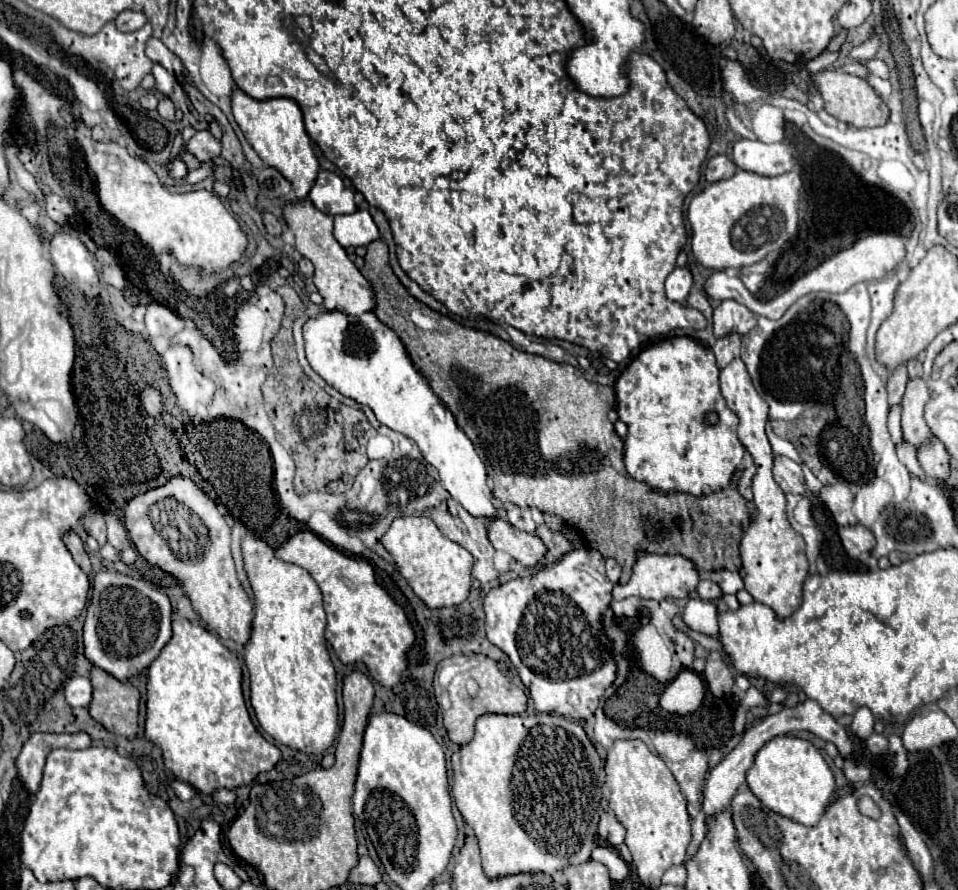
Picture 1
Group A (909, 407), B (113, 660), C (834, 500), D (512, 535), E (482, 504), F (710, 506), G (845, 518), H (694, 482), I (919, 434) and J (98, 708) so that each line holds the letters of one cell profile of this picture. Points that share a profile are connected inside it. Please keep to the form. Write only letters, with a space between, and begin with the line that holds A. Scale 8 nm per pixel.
A I
B
C G
D
E
F
H
J

